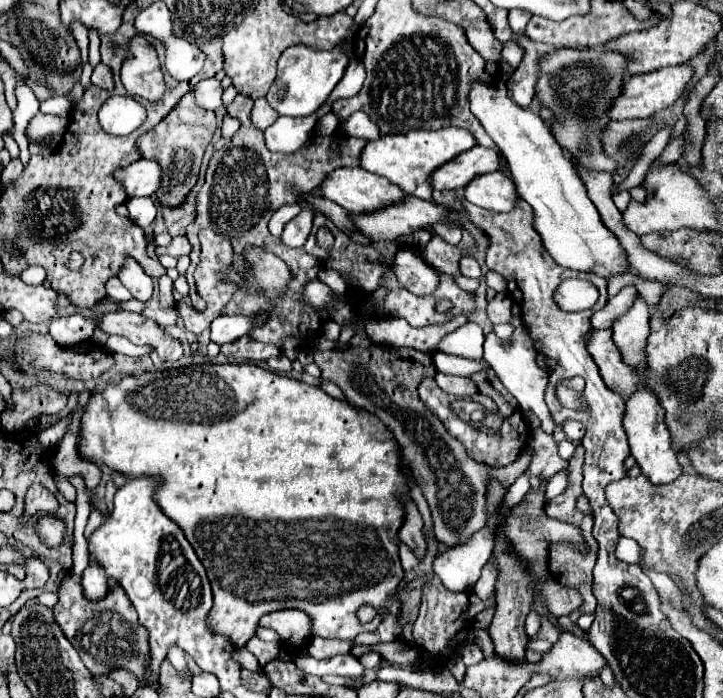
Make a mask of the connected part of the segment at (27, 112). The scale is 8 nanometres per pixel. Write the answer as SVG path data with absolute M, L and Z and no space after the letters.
M27 85L17 86L15 88L15 96L17 98L17 108L13 112L13 135L17 142L20 153L19 158L24 166L30 160L29 142L25 137L25 128L29 120L33 118L40 108L40 102L36 98L33 91Z

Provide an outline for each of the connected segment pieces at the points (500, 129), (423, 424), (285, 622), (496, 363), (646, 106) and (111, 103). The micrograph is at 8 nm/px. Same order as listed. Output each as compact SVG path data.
M475 80L469 86L469 108L505 156L519 196L531 204L535 212L535 230L539 230L553 260L571 270L601 274L601 278L625 272L627 262L623 246L615 234L603 226L599 212L587 198L585 184L579 180L571 160L565 158L563 150L555 142L549 126L529 108L515 104L505 82L497 82L493 86L483 80Z
M371 344L369 348L349 346L345 350L339 348L331 352L315 352L315 364L321 370L321 378L335 382L351 404L377 414L379 420L395 434L403 450L403 458L409 462L409 468L431 508L435 536L447 548L467 544L473 532L485 526L487 478L495 476L503 480L505 486L511 486L529 466L531 458L527 454L521 454L505 468L493 468L493 472L491 468L469 458L465 446L445 430L441 420L421 402L417 394L419 382L437 374L431 354L411 348Z
M301 610L269 612L259 620L259 626L273 628L281 636L283 650L287 650L287 652L291 652L293 648L303 648L311 638L311 628L307 626L307 616Z
M519 326L515 328L515 334L511 340L499 340L495 336L495 332L489 332L485 336L485 346L483 346L483 358L489 362L489 366L495 370L497 378L503 382L503 386L515 396L519 408L523 412L533 412L539 420L541 420L541 428L547 432L547 434L553 434L553 420L549 418L549 410L547 410L547 404L543 400L543 392L545 392L545 386L547 386L547 378L549 378L549 372L539 368L535 358L537 358L537 352L533 348L533 342L527 334L527 328L525 326Z
M677 64L677 66L667 66L663 70L631 76L627 80L627 86L623 88L621 98L615 100L615 106L611 108L611 118L613 120L625 120L625 118L649 118L655 112L661 112L669 106L673 106L687 90L689 80L693 78L695 70L687 64Z
M111 96L99 110L99 122L105 132L125 136L145 122L145 108L131 96Z

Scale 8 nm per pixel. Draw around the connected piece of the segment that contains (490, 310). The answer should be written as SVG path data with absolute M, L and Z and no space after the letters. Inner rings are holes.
M499 292L489 304L487 304L487 316L493 324L501 324L501 322L509 322L511 320L511 306L513 306L513 298L511 294Z

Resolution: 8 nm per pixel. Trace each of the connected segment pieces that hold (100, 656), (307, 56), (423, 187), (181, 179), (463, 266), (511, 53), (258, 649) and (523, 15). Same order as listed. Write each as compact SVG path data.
M71 572L61 582L59 602L55 604L53 612L61 630L79 652L83 664L93 674L101 674L101 670L121 666L131 670L139 678L139 670L143 670L143 658L147 658L147 630L139 626L135 608L131 606L131 600L127 598L125 590L119 584L111 588L105 594L105 598L93 602L83 594L81 576Z
M291 46L281 54L277 78L265 98L279 116L309 116L321 108L335 84L343 78L347 62L349 58L341 52L339 46L327 52L315 52L307 46Z
M439 128L439 130L411 130L407 134L397 134L397 136L381 136L379 140L367 142L363 148L363 160L361 168L385 176L389 182L397 184L401 190L407 190L407 194L413 194L423 200L433 200L431 192L431 176L433 172L459 156L461 152L471 150L477 144L477 140L467 134L465 128Z
M187 92L177 102L175 110L171 110L171 114L167 114L167 118L159 122L159 126L155 126L155 130L139 138L139 148L143 150L143 158L157 160L163 166L163 186L159 188L157 202L161 202L163 206L179 206L185 200L187 192L197 182L199 164L205 154L205 148L213 138L215 128L217 128L215 114L211 110L197 106L193 92Z
M463 256L459 262L459 270L467 278L479 278L481 276L481 268L473 256Z
M508 41L503 44L501 62L509 64L513 68L519 66L524 55L524 50L515 41Z
M251 638L251 642L247 642L247 650L259 660L259 668L263 670L265 664L279 654L279 644L277 642L263 642L259 638Z
M511 10L509 12L509 26L511 26L513 36L521 36L525 32L529 18L531 18L531 14L525 10Z

